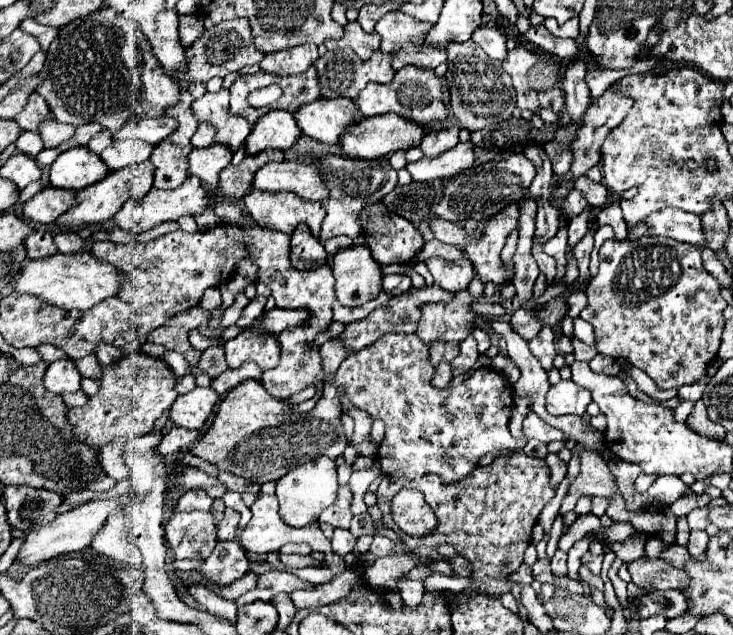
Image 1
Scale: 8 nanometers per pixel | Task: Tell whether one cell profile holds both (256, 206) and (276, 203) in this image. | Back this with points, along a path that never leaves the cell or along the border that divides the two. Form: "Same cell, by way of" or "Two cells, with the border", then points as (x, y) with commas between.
Same cell, by way of (266, 205)

